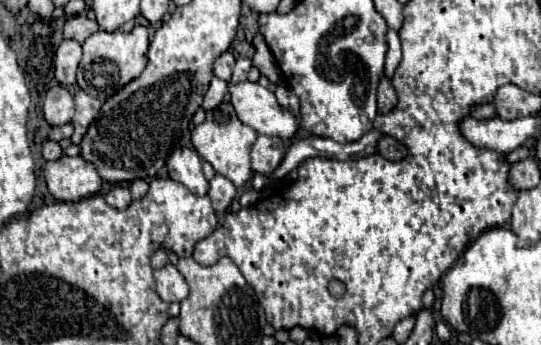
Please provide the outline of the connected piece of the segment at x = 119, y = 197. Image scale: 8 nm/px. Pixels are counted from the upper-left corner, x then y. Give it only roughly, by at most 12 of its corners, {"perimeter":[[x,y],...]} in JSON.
{"perimeter":[[115,186],[105,202],[117,210],[127,210],[131,192],[127,186]]}

